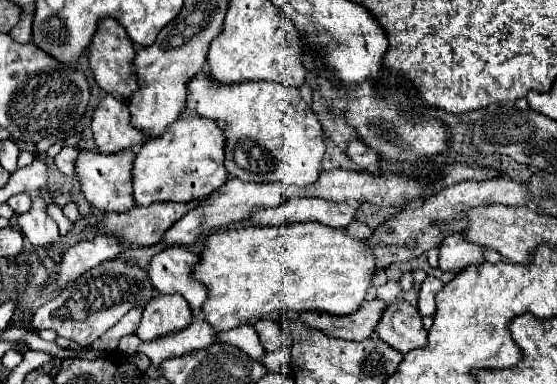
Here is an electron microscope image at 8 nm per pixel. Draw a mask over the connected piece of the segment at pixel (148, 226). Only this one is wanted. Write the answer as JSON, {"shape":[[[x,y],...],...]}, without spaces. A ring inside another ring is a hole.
{"shape":[[[167,201],[167,203],[151,203],[149,207],[133,207],[127,213],[105,213],[105,219],[101,223],[97,223],[97,231],[85,231],[85,239],[95,237],[95,233],[105,233],[105,229],[109,229],[109,233],[117,235],[119,241],[131,245],[137,243],[141,247],[149,247],[149,245],[157,245],[161,241],[161,237],[165,235],[165,231],[179,221],[185,213],[189,213],[191,209],[203,205],[203,201],[189,201],[189,203],[175,203],[175,201]]]}

